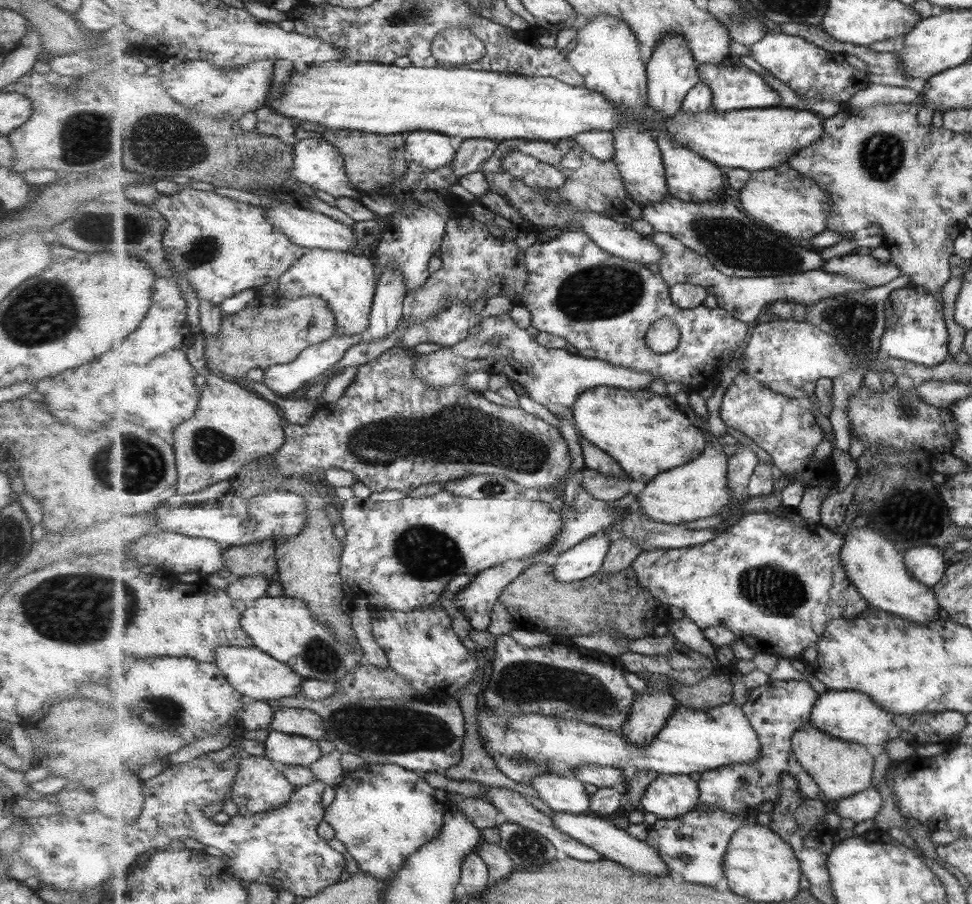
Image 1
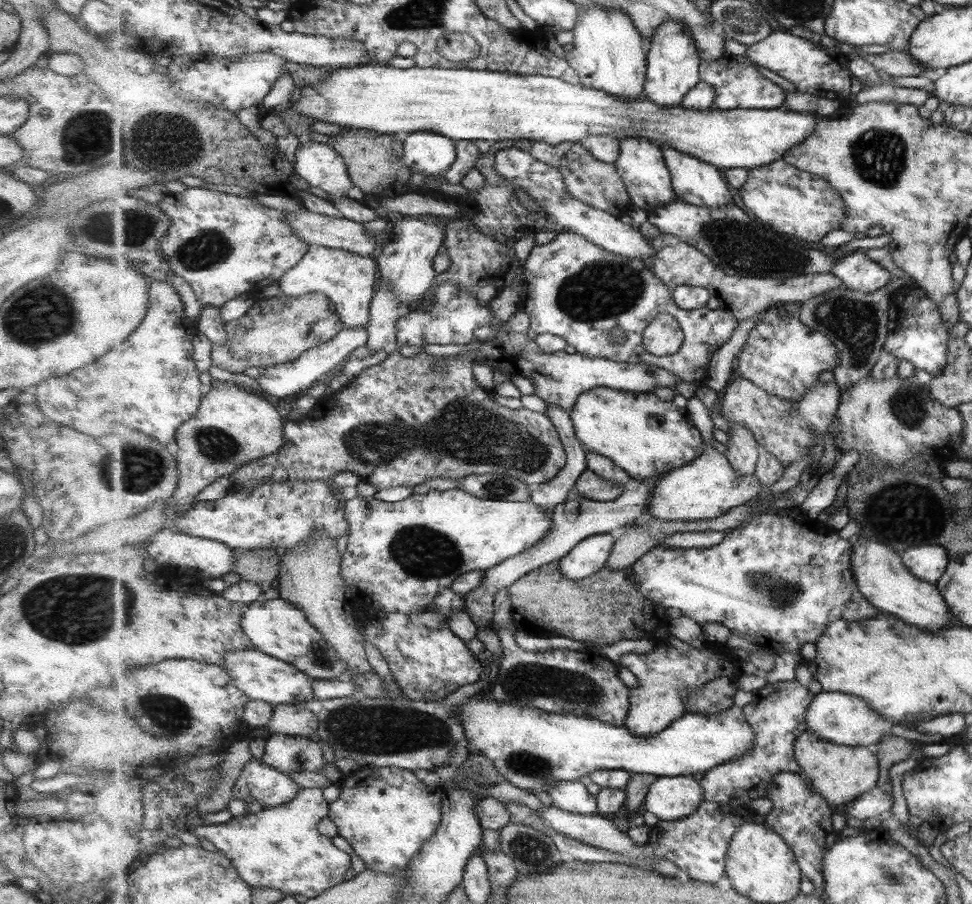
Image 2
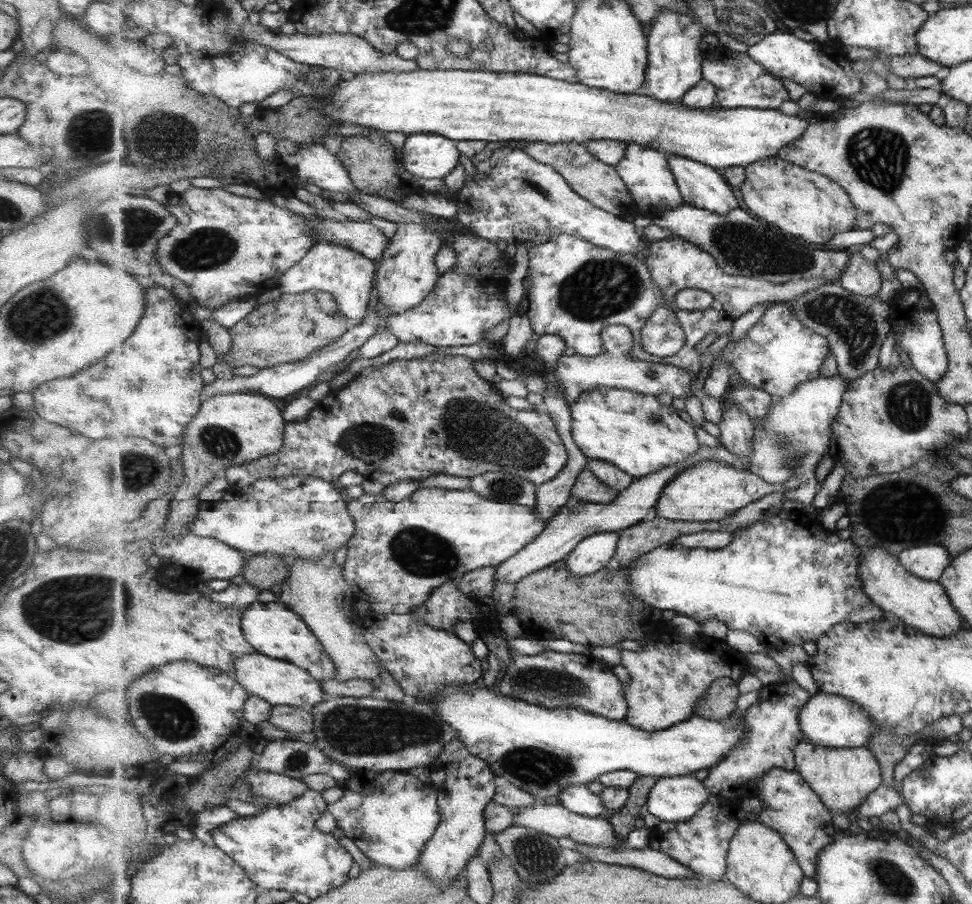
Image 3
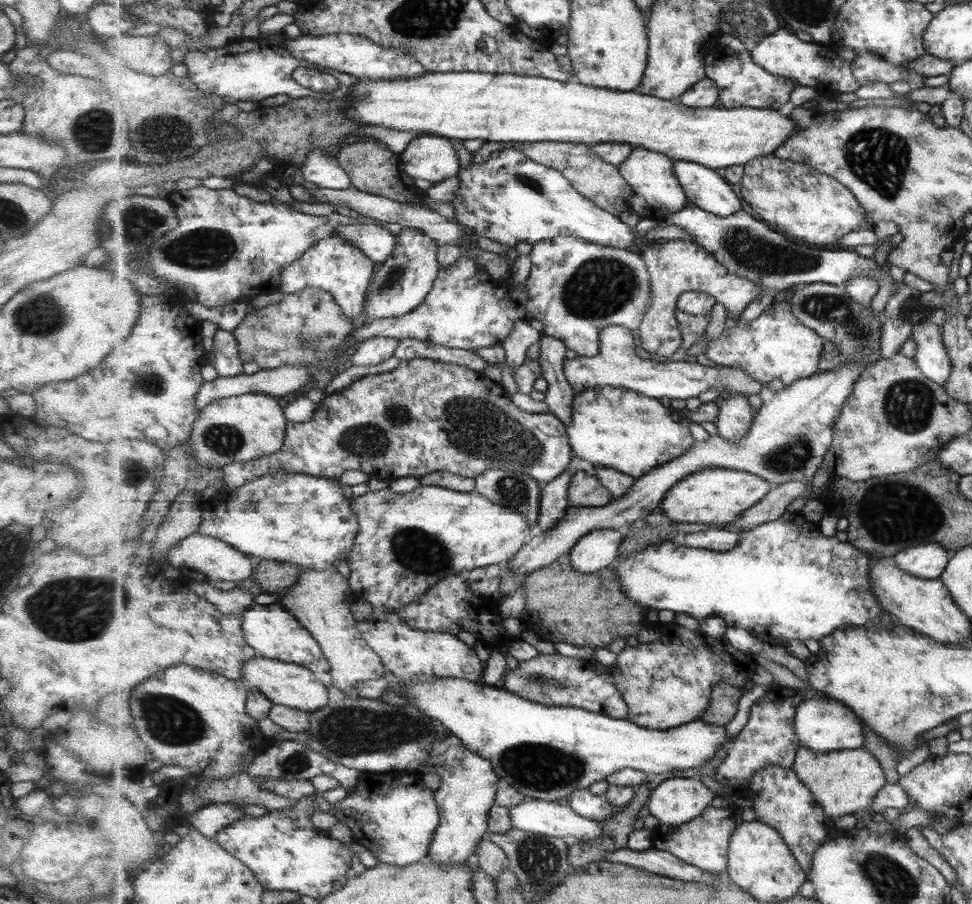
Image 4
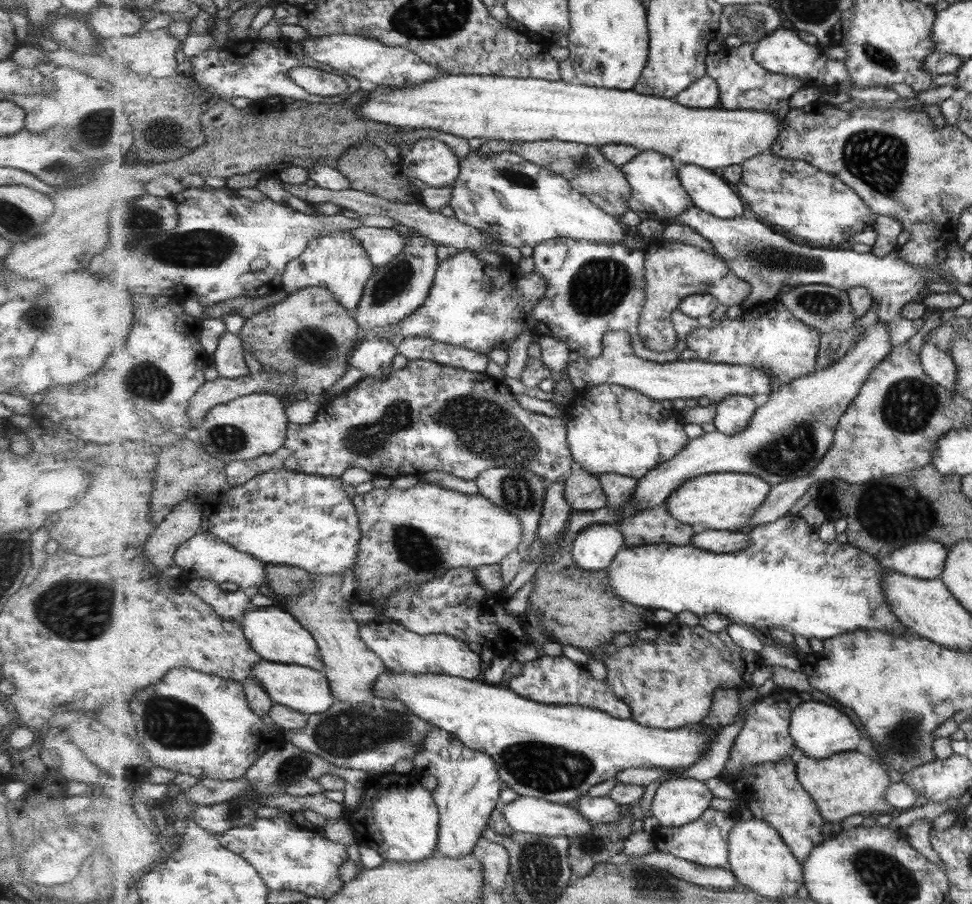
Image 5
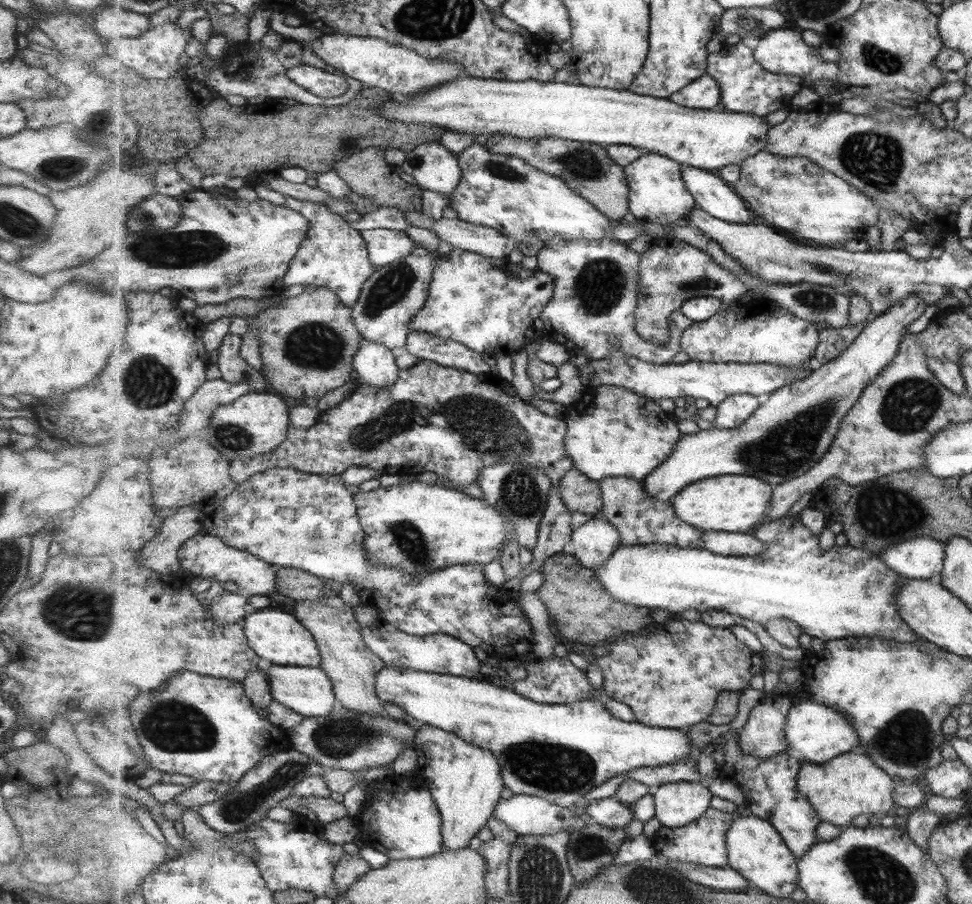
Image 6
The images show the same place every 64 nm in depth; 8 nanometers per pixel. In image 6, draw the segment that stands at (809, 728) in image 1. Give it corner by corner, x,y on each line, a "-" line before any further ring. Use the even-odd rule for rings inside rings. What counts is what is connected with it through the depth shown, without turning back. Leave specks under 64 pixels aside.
855,752
842,754
823,764
803,761
798,776
801,794
815,808
821,821
830,822
841,828
851,826
853,820
862,814
896,814
894,792
898,783
895,777
883,770
871,756

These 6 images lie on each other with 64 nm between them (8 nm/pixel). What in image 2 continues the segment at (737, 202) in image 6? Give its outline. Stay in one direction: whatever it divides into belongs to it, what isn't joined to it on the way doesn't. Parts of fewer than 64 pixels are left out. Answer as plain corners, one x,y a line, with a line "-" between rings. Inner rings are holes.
661,146
664,157
666,158
667,167
673,175
675,193
679,195
679,199
691,203
695,206
705,208
719,208
719,206
727,206
733,204
733,194
731,194
731,185
727,184
725,174
719,167
713,166
701,158
695,158
687,152
675,150
671,146

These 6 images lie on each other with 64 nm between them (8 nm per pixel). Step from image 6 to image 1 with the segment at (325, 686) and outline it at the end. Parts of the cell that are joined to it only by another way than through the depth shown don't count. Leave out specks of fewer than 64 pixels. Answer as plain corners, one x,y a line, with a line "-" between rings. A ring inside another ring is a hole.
221,646
217,649
215,663
235,689
255,701
279,700
279,698
297,696
303,690
303,680
306,679
302,674
295,672
289,664
273,658
267,654
267,651
255,646

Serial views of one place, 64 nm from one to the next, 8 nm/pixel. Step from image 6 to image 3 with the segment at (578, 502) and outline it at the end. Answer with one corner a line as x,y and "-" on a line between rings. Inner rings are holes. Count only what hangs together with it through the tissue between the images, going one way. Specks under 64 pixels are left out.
585,470
577,477
572,496
585,502
609,503
619,496
619,492
597,478
593,471

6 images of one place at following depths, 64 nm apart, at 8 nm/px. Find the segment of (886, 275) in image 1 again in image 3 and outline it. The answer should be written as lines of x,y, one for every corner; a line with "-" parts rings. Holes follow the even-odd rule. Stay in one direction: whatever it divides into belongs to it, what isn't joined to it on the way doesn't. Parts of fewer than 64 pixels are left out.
856,249
852,250
849,266
843,270
842,277
839,280
853,294
878,296
881,287
883,287
883,272
876,263
867,260

